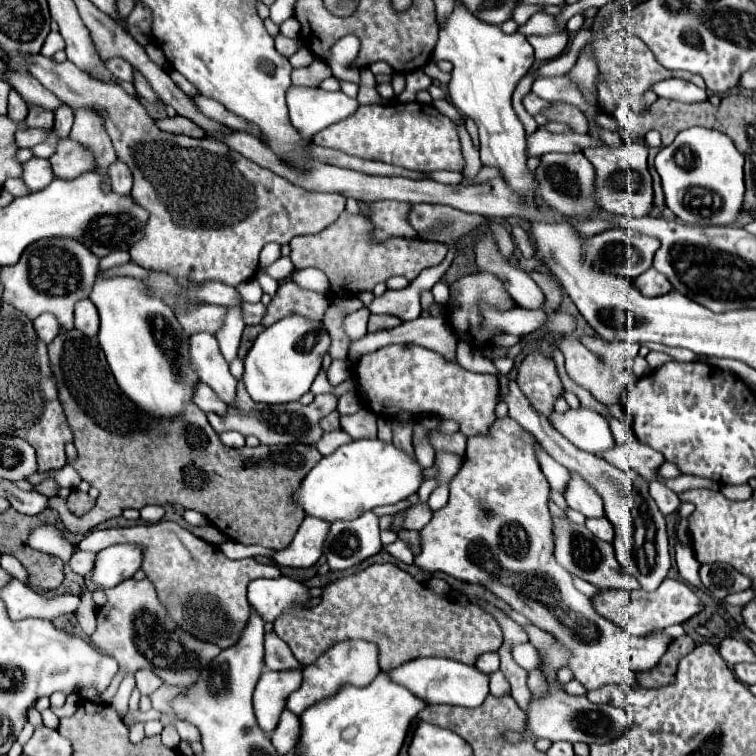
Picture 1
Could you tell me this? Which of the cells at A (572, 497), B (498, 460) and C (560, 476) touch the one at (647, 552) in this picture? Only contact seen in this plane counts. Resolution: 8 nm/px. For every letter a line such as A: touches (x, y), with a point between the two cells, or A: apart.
A: touches (591, 488)
B: touches (523, 428)
C: touches (553, 458)

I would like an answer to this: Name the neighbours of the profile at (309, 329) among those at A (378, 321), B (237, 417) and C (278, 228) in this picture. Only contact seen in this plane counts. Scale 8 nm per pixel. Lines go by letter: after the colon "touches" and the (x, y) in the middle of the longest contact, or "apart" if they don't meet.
A: apart
B: touches (263, 403)
C: apart

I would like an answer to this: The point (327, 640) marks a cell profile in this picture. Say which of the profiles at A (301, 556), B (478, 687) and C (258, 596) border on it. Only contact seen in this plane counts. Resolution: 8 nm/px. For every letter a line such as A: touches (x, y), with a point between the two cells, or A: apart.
A: apart
B: touches (430, 657)
C: touches (289, 611)

